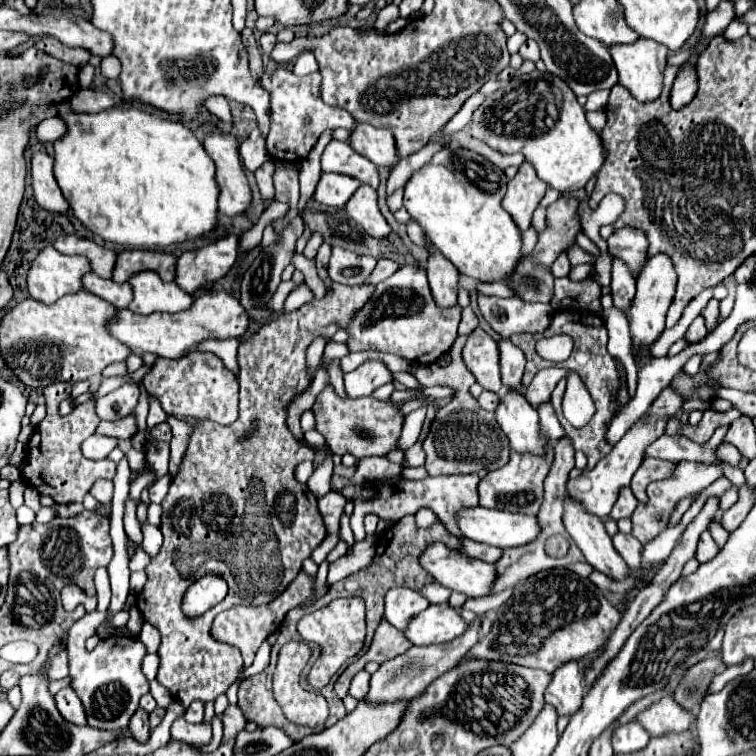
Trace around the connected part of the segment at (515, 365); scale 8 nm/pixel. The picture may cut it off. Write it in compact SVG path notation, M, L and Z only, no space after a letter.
M502 340L498 342L500 348L500 370L503 389L505 391L523 392L524 388L521 384L522 366L526 362L522 350L518 350L518 346L514 346L510 340Z

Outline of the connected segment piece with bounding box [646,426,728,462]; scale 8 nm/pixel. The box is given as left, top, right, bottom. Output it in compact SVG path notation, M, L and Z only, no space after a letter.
M718 426L714 436L710 438L710 442L706 444L696 444L692 440L688 440L686 436L678 434L678 436L662 436L656 442L652 442L652 446L646 448L646 456L652 458L662 458L662 460L672 460L672 462L680 462L680 460L692 460L692 462L716 462L716 448L722 442L724 434L726 434L726 426Z

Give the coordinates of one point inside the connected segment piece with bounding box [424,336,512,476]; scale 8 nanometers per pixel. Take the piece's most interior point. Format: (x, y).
(463, 439)

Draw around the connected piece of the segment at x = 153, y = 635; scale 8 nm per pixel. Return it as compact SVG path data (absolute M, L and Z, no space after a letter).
M148 622L142 626L140 638L142 638L142 642L146 644L148 652L156 652L156 650L158 650L158 646L160 646L160 632L158 632L154 626L150 626Z

